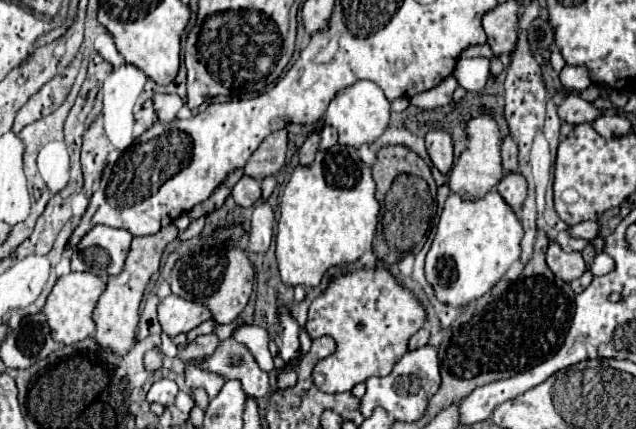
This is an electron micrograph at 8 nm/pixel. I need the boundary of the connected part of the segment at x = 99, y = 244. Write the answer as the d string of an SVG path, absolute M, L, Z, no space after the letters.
M94 226L80 242L78 248L72 250L72 270L74 272L92 272L96 276L114 276L122 270L126 254L130 250L130 242L132 242L132 234L126 230L116 230L110 226Z

